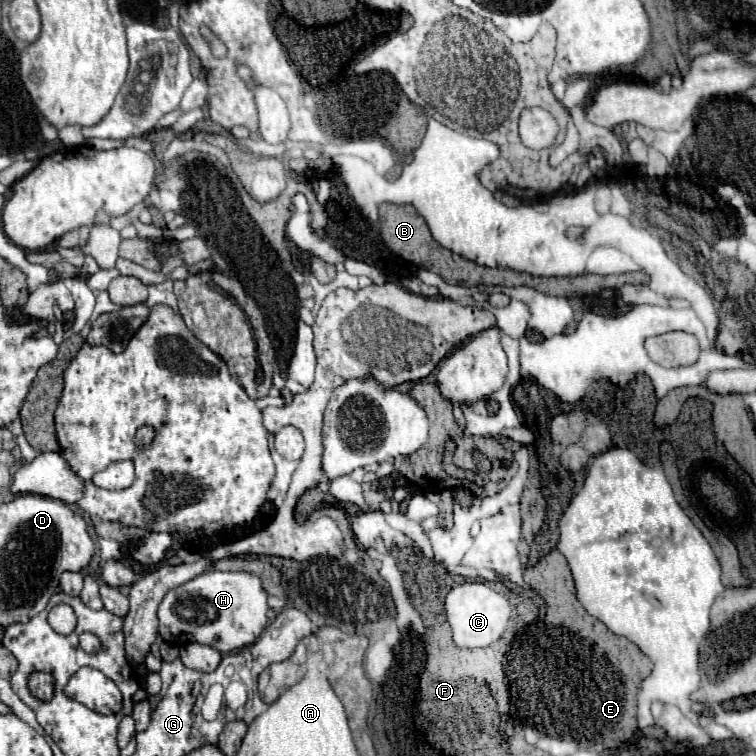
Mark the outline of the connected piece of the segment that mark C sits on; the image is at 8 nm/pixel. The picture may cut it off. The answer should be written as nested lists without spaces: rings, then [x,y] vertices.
[[[487,580],[462,583],[462,585],[454,587],[446,595],[446,611],[448,611],[448,621],[450,621],[452,633],[454,633],[454,643],[458,647],[466,647],[466,649],[486,647],[490,643],[507,641],[508,637],[514,638],[528,624],[534,622],[539,613],[531,599],[513,593],[500,581]]]

